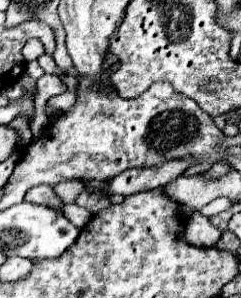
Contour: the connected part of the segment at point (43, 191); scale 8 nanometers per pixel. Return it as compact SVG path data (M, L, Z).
M36 185L36 187L28 189L28 193L26 193L24 199L30 201L30 203L38 203L38 205L50 205L52 209L62 211L62 201L60 201L60 197L50 189L50 185Z

